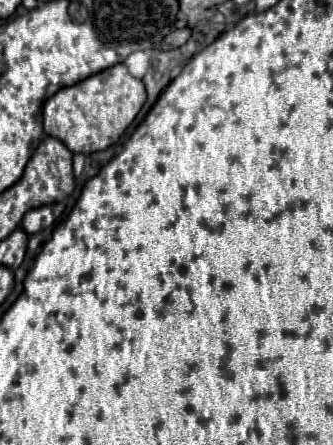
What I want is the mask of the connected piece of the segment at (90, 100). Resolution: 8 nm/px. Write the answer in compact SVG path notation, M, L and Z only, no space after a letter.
M114 64L94 76L88 76L72 86L60 88L44 104L44 132L58 138L72 152L92 154L106 150L118 142L124 130L134 122L146 102L142 80L134 78L126 64Z

